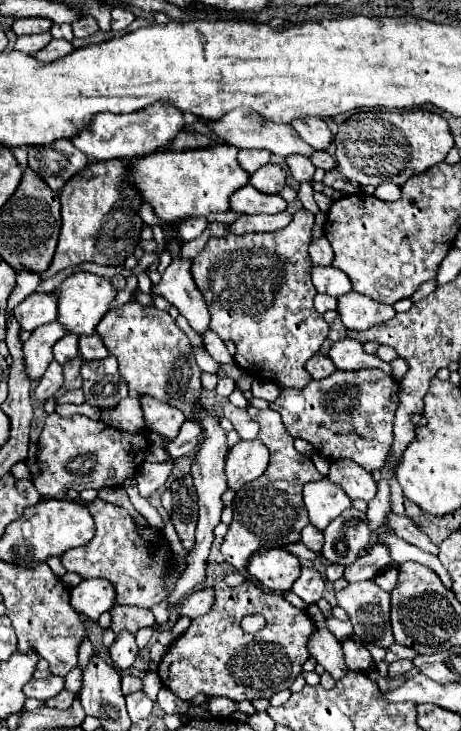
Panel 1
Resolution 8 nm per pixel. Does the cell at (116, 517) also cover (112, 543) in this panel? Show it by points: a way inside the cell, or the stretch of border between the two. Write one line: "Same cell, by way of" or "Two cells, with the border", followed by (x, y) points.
Same cell, by way of (111, 543)

